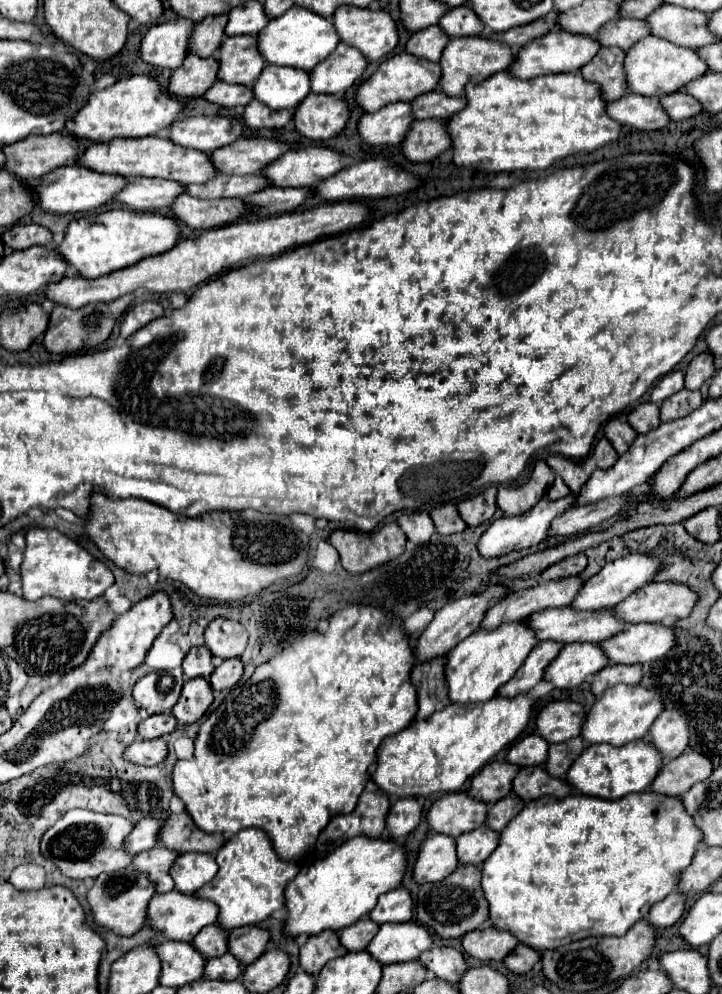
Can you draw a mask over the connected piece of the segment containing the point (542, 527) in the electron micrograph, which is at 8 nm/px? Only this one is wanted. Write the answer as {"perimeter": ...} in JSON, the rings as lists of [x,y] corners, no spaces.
{"perimeter":[[[572,496],[554,500],[554,502],[548,500],[548,498],[542,498],[534,508],[530,508],[528,512],[524,512],[516,518],[496,518],[496,520],[490,522],[488,530],[480,536],[476,548],[478,548],[480,556],[496,558],[496,556],[504,556],[504,554],[510,554],[510,552],[518,552],[518,550],[524,550],[524,548],[538,546],[542,540],[546,540],[546,532],[550,528],[550,522],[556,516],[560,516],[562,512],[566,512],[570,506],[572,506]]]}

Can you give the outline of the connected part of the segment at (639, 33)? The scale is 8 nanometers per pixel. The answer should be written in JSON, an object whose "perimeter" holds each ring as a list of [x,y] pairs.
{"perimeter":[[[618,18],[604,24],[604,28],[600,28],[600,32],[594,38],[602,46],[618,46],[618,48],[628,50],[634,42],[638,42],[644,36],[648,36],[648,28],[644,20]]]}

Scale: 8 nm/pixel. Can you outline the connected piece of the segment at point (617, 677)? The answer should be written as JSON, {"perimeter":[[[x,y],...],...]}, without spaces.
{"perimeter":[[[608,664],[600,672],[594,674],[594,680],[590,684],[590,692],[594,696],[600,696],[608,686],[616,684],[638,684],[642,678],[640,666],[624,666],[624,664]]]}

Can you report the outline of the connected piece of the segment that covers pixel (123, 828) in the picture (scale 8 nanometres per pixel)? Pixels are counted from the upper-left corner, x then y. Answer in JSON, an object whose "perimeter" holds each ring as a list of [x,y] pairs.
{"perimeter":[[[68,810],[40,840],[40,854],[56,864],[60,872],[74,880],[94,880],[102,872],[122,870],[132,856],[122,850],[122,840],[132,832],[134,824],[122,816],[96,814],[92,810]]]}

